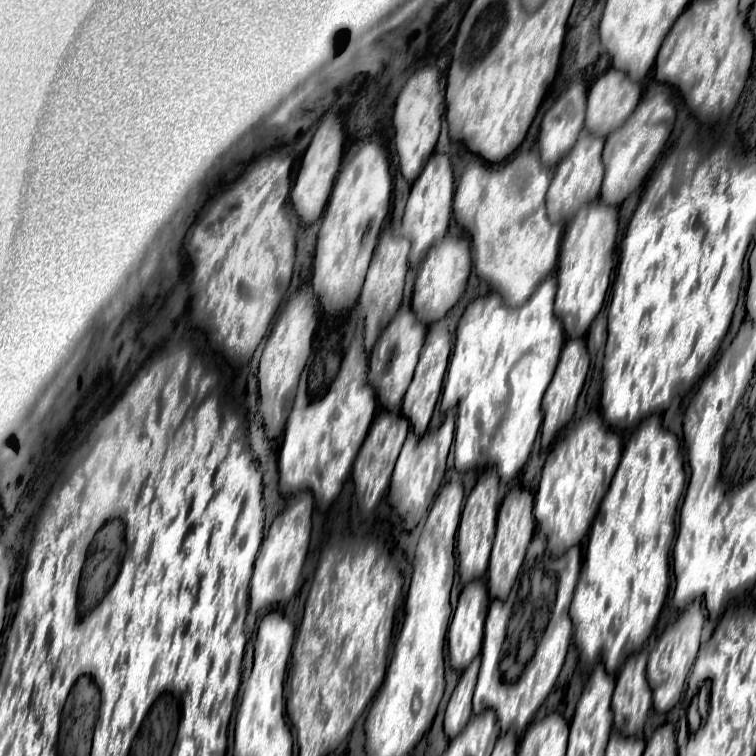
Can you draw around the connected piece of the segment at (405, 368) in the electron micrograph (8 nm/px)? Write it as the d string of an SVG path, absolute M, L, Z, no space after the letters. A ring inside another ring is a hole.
M403 303L399 307L399 313L395 313L395 317L391 319L391 325L387 325L387 329L383 329L379 341L375 343L375 349L369 355L369 383L373 385L383 409L397 411L401 407L403 395L413 379L419 351L425 341L425 333L427 333L427 329L423 325L419 325L419 319L415 317L413 309L407 303Z

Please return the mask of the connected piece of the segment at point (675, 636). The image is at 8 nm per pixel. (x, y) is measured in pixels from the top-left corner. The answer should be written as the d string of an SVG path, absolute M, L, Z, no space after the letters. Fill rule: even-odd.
M689 605L677 621L665 627L665 631L659 635L655 649L649 653L649 663L647 663L647 681L653 691L653 707L657 711L669 711L685 685L685 677L697 657L697 649L701 643L701 627L703 627L703 613L699 605Z

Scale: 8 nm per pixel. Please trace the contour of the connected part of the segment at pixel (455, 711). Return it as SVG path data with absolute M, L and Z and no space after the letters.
M475 657L475 661L471 661L471 665L467 665L467 669L463 669L463 673L459 675L459 681L451 693L451 699L449 699L447 711L445 711L445 721L443 721L447 737L455 737L471 717L471 697L473 697L473 689L477 683L479 663L481 663L481 657Z

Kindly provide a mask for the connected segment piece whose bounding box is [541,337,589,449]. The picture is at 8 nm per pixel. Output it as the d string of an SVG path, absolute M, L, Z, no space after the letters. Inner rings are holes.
M567 337L565 345L561 349L553 379L551 379L551 383L549 383L549 387L547 387L545 395L543 395L543 427L541 427L543 449L549 449L549 445L553 443L553 439L557 435L557 431L565 429L569 425L569 421L573 419L575 403L577 403L577 397L579 397L579 393L583 389L587 371L589 371L589 351L587 351L585 339Z

